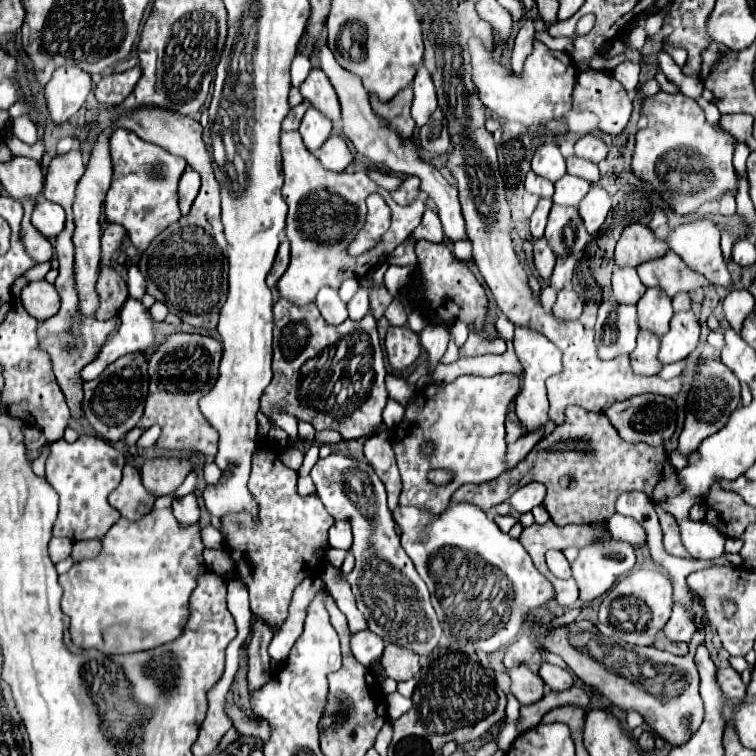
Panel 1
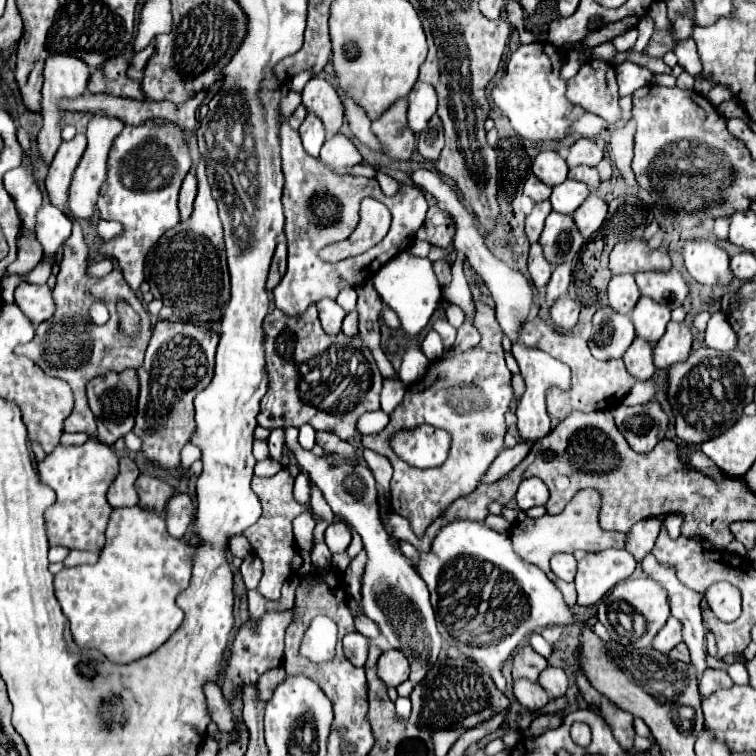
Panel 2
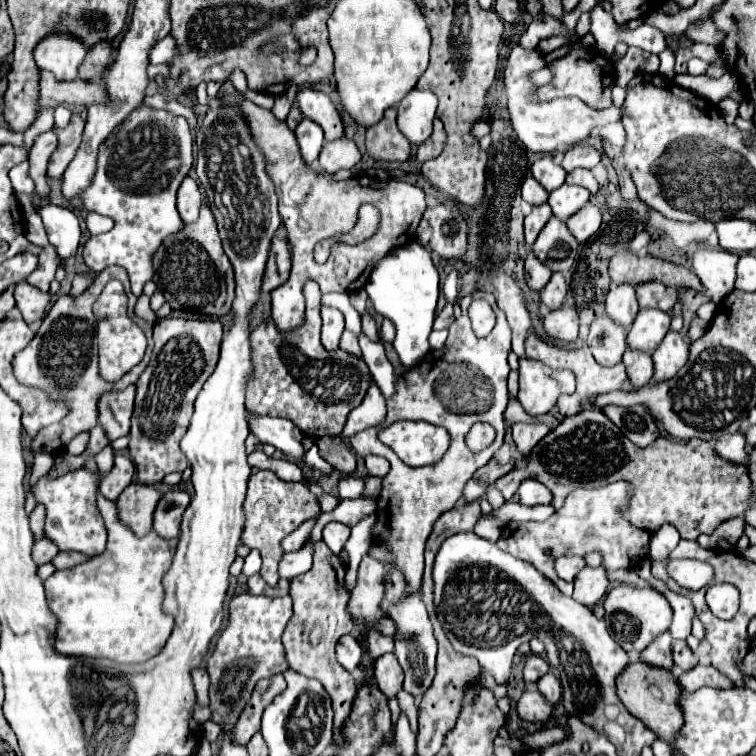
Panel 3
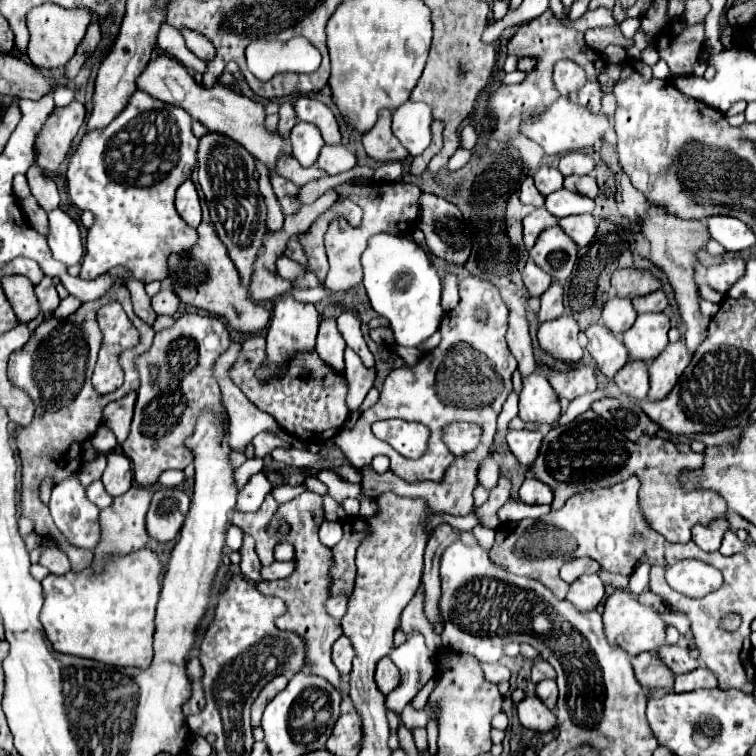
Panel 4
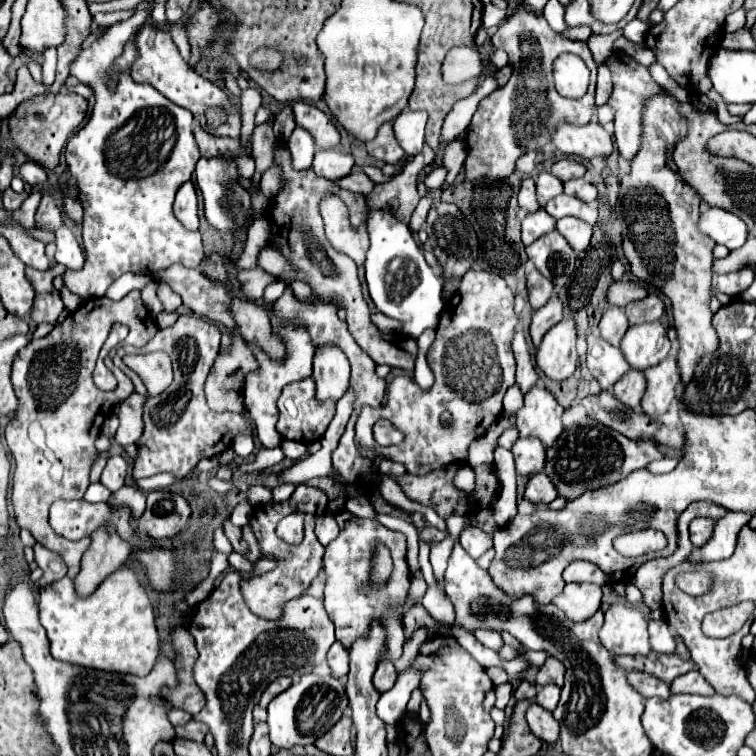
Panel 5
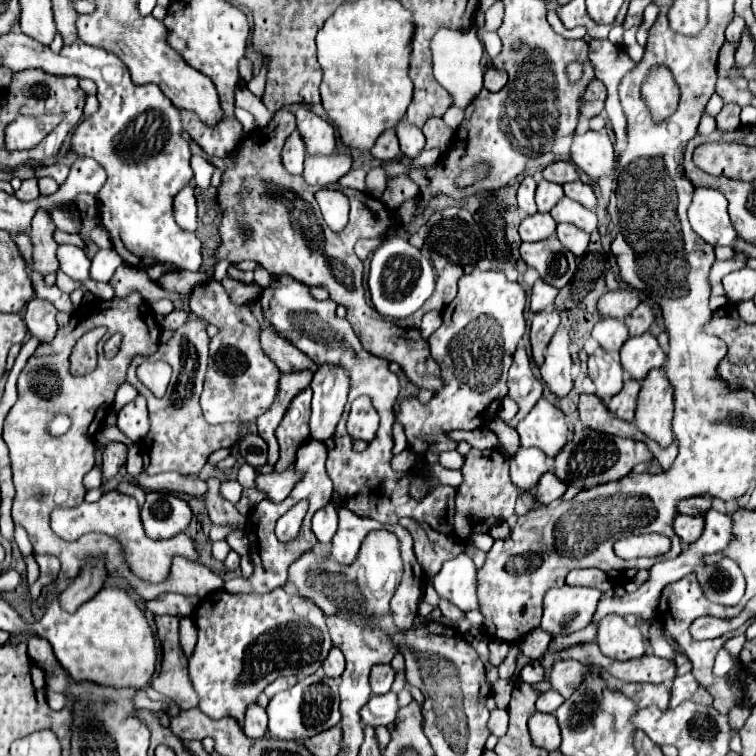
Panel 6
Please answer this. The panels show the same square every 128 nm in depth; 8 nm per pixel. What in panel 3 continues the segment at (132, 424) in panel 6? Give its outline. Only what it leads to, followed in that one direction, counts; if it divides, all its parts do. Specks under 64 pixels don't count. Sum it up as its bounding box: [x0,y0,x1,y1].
[102,386,136,436]

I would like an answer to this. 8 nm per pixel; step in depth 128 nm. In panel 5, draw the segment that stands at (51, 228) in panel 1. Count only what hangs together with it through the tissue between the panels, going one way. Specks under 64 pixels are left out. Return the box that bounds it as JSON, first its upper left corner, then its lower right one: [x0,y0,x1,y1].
[56,226,84,270]

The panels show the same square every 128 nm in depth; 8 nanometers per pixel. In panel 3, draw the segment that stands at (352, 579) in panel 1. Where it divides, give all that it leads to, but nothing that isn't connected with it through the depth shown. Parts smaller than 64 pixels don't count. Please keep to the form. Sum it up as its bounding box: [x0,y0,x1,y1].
[248,412,436,698]

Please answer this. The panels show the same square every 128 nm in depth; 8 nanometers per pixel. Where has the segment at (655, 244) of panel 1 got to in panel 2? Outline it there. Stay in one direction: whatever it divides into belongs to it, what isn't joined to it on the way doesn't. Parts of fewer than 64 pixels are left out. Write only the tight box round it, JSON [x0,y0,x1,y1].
[610,238,672,274]

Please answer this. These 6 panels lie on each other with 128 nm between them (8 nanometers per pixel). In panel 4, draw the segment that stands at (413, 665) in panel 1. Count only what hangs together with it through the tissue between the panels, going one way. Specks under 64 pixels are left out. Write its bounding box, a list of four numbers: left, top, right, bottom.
[376,656,400,694]

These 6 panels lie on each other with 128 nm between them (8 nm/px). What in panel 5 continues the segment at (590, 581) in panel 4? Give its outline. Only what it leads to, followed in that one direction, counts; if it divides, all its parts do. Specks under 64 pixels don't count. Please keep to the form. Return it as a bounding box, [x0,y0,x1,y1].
[552,582,602,622]

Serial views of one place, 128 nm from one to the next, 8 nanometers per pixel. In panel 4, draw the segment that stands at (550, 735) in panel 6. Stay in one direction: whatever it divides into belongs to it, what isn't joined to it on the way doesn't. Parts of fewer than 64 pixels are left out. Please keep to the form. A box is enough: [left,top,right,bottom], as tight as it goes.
[518,696,556,734]

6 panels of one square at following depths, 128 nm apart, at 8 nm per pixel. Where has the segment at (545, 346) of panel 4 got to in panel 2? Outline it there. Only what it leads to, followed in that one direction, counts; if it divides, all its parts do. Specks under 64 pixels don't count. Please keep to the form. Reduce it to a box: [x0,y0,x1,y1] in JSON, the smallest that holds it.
[550,296,580,330]

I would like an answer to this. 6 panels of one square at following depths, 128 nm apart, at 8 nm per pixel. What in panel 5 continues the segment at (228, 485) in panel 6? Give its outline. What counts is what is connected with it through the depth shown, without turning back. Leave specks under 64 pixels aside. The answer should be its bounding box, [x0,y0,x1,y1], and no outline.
[230,500,252,524]

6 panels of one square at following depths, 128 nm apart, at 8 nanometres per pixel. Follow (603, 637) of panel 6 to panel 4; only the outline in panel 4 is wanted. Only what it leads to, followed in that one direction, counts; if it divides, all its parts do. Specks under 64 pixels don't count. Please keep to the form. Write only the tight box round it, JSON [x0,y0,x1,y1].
[604,590,666,656]

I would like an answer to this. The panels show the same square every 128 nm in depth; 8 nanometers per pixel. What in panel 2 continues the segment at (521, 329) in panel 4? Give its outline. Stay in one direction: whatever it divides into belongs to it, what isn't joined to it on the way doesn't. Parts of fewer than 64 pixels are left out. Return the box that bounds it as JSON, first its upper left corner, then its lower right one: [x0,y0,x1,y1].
[414,170,532,344]

